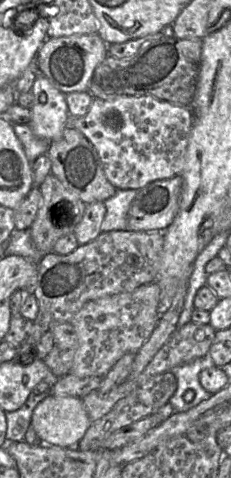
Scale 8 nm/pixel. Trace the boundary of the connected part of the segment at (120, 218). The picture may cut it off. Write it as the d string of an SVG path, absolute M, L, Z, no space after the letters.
M117 189L116 193L103 201L106 207L101 232L128 230L128 210L135 198L135 189Z

